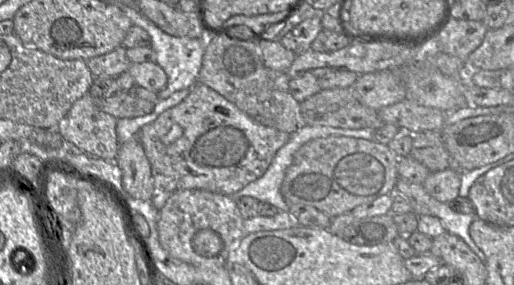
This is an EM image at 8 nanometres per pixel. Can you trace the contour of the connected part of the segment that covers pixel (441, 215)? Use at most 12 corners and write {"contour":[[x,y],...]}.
{"contour":[[430,198],[431,214],[446,232],[460,237],[485,264],[485,254],[469,234],[475,213],[456,212]]}

